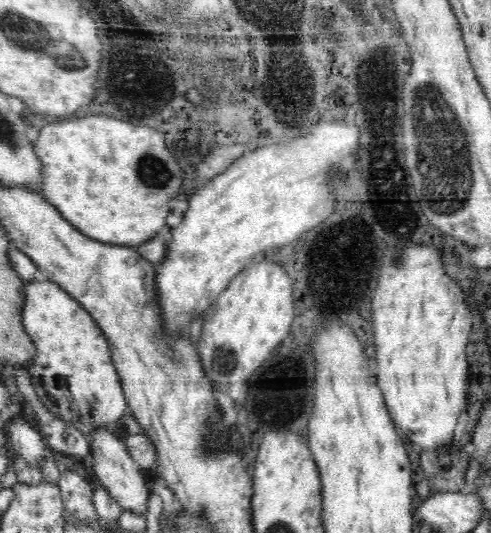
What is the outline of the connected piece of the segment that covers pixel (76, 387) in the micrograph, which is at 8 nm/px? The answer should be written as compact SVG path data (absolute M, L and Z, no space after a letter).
M24 281L25 304L22 323L35 345L35 356L27 368L33 390L45 408L60 420L69 422L82 434L90 435L95 428L115 426L128 407L116 366L112 361L110 344L94 318L66 290L53 281Z

